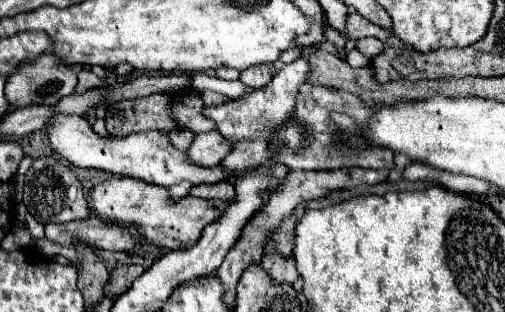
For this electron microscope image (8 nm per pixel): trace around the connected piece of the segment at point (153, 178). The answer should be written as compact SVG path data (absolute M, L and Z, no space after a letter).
M55 114L47 126L47 138L51 148L61 154L67 162L71 162L77 168L95 168L95 170L103 170L103 172L111 172L117 176L131 176L131 178L139 178L145 180L147 184L157 184L157 186L171 186L175 182L181 180L191 180L193 184L201 184L201 182L209 182L215 184L213 180L221 182L227 180L231 176L241 176L243 172L227 172L223 168L201 168L195 164L189 164L187 158L183 156L183 152L175 150L171 146L171 142L167 140L165 134L161 134L159 130L155 132L139 132L139 134L129 134L125 138L101 138L93 132L91 124L87 122L85 116L77 116L77 114Z

